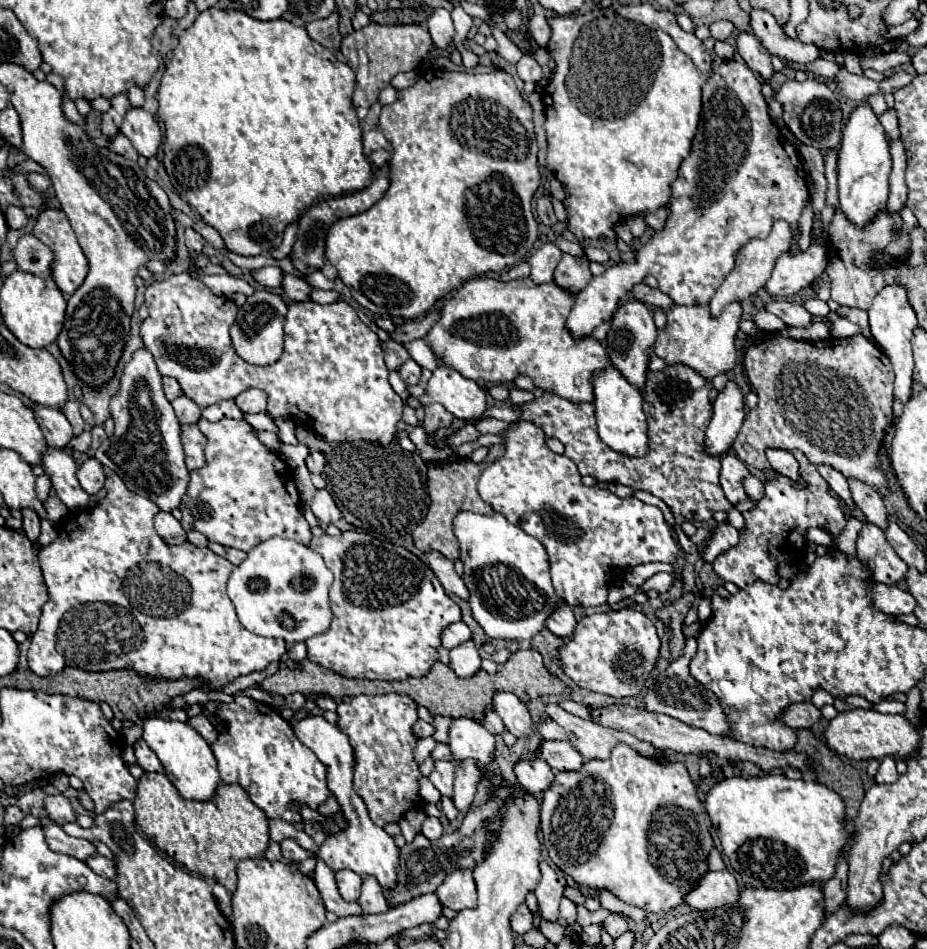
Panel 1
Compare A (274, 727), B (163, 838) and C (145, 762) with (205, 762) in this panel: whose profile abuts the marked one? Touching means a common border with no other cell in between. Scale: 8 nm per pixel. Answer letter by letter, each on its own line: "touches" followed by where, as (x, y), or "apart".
A: touches (216, 763)
B: touches (189, 798)
C: touches (154, 753)

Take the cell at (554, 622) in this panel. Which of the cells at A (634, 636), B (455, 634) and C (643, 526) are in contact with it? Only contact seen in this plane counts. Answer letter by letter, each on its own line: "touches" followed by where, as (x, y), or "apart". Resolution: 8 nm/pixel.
A: touches (572, 632)
B: apart
C: touches (565, 601)

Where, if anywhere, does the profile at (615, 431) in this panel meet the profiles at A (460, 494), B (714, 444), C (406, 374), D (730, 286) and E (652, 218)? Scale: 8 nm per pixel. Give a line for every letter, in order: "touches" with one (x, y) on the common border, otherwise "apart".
A: apart
B: apart
C: apart
D: apart
E: apart

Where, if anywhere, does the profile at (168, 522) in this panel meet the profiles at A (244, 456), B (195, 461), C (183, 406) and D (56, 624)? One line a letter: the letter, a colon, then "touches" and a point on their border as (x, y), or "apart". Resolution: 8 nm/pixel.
A: touches (182, 527)
B: apart
C: apart
D: touches (161, 537)

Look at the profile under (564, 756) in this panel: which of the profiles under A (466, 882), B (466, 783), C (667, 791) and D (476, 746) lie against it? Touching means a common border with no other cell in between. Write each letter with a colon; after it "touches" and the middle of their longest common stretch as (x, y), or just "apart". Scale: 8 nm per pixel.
A: apart
B: apart
C: touches (571, 770)
D: apart

